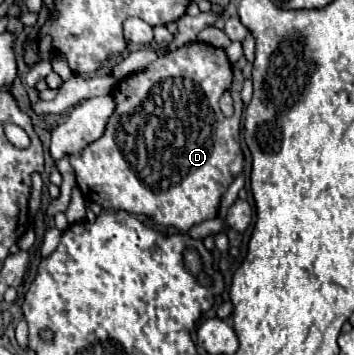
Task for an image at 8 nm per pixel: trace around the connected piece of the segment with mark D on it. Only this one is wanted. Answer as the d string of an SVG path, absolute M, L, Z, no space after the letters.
M187 43L165 57L159 57L141 71L121 79L113 87L115 111L109 117L105 133L89 143L81 155L71 155L71 167L83 197L101 205L105 211L127 211L133 215L147 215L159 225L173 225L179 231L213 219L219 211L221 195L243 169L243 155L239 147L239 127L243 101L237 91L231 91L235 113L225 117L219 109L219 99L231 89L233 71L223 49L209 43Z

